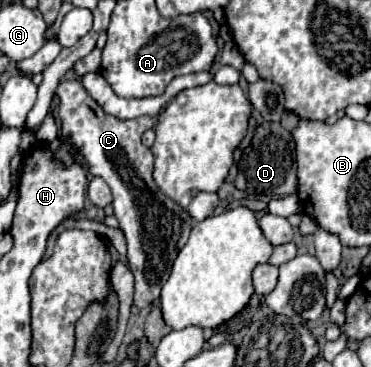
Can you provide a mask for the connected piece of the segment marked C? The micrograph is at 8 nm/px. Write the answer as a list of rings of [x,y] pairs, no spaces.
[[[63,81],[57,87],[61,99],[59,119],[61,137],[85,161],[89,175],[99,175],[107,181],[113,193],[113,209],[119,227],[127,239],[127,261],[135,275],[135,305],[139,309],[153,305],[169,277],[171,265],[187,243],[191,233],[191,215],[177,203],[167,199],[153,181],[153,153],[141,143],[141,135],[153,127],[151,117],[121,121],[103,113],[103,109],[83,91],[79,81]]]

